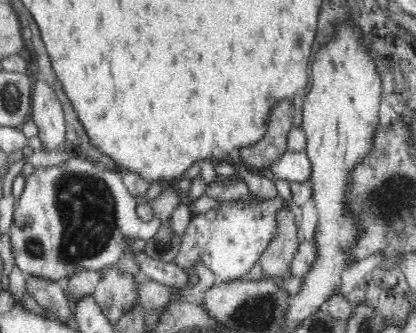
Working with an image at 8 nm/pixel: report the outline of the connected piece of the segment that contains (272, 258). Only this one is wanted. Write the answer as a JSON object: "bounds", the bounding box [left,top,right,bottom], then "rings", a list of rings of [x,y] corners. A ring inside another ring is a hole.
{"bounds":[260,205,300,279],"rings":[[[287,205],[276,216],[276,231],[260,256],[260,264],[264,274],[279,279],[293,262],[300,243],[291,207]]]}

